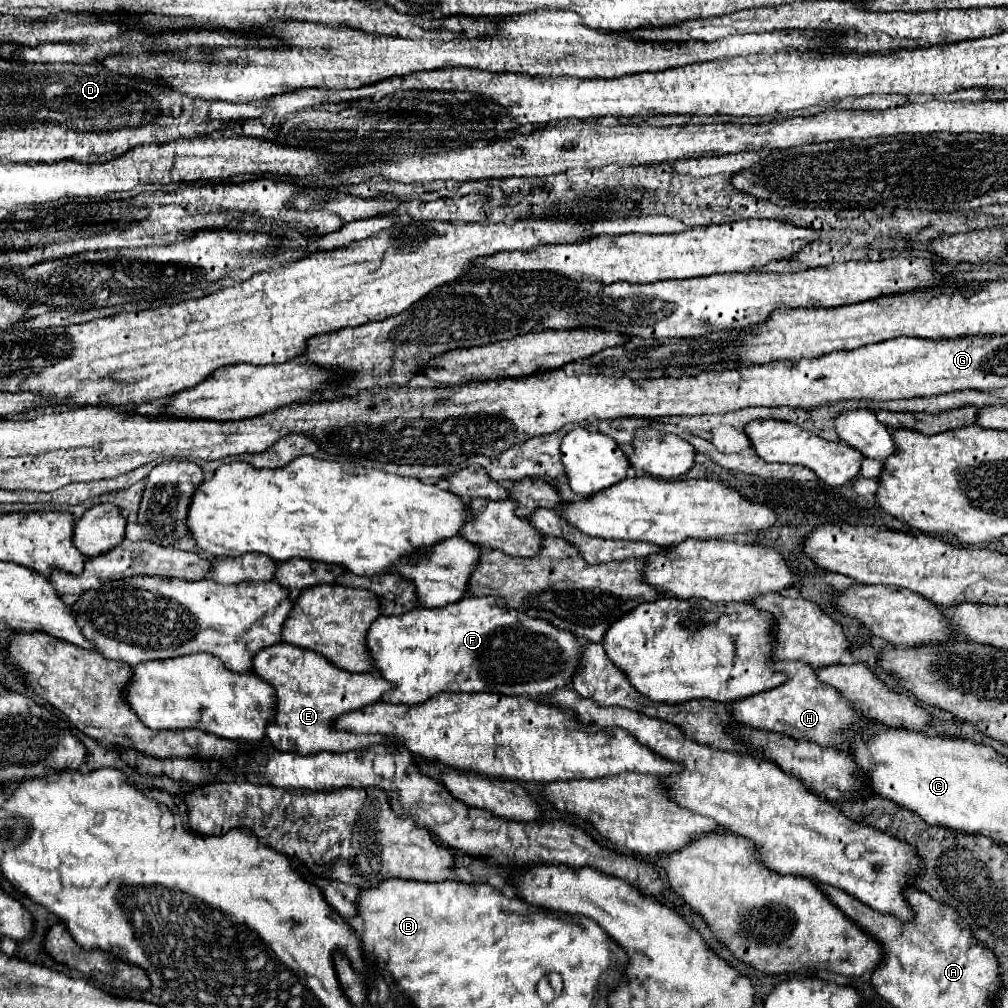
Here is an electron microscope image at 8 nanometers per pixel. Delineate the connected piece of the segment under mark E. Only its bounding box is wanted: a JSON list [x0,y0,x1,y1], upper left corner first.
[253,642,395,756]

